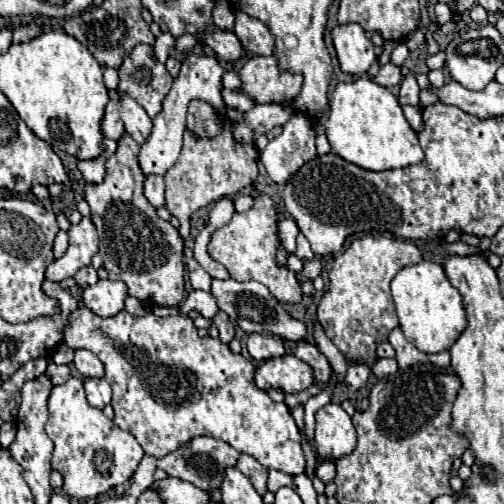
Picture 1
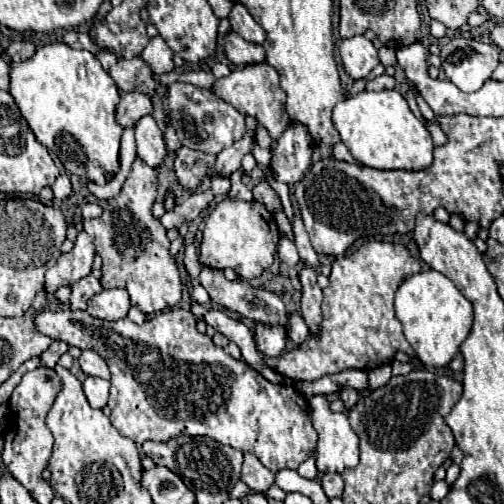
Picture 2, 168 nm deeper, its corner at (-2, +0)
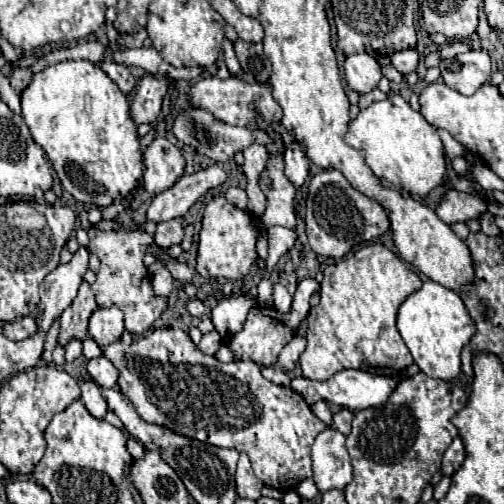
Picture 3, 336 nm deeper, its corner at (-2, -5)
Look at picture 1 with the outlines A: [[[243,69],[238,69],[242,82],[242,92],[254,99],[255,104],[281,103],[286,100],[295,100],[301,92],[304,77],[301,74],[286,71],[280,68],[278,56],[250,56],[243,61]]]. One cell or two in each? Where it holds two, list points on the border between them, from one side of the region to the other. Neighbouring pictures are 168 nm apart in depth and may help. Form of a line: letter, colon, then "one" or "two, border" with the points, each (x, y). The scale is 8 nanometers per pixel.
A: one

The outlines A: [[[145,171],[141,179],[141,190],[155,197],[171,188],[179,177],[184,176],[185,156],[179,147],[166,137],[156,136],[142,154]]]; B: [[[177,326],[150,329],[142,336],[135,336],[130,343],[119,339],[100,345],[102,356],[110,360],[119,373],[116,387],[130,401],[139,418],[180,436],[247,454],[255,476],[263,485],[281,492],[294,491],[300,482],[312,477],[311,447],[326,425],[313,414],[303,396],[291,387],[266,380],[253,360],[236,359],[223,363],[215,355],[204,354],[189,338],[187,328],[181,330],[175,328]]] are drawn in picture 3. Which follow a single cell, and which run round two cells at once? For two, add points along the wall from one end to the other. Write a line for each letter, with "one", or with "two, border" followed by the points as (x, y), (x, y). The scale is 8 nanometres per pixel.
A: one
B: one

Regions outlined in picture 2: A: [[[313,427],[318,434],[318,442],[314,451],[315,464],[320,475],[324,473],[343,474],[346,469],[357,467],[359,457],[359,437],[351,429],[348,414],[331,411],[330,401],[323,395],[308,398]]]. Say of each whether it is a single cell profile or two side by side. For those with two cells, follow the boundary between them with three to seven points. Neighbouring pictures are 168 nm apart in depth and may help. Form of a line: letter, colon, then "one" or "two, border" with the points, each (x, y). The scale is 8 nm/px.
A: one

